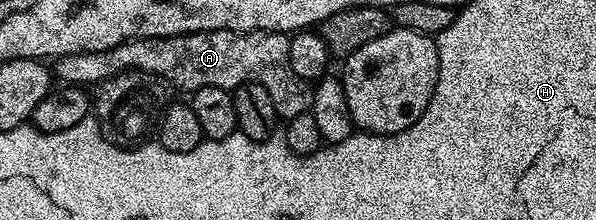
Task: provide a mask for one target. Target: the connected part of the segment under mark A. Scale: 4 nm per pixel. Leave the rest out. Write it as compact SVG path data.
M214 30L213 32L188 32L185 36L155 36L154 38L127 40L125 44L114 46L110 50L83 52L59 57L55 61L54 72L68 86L99 86L103 80L114 78L120 72L149 72L161 76L173 89L185 88L188 94L197 92L206 86L218 86L235 90L240 84L261 84L266 86L270 98L274 98L274 110L281 121L287 122L312 107L311 83L300 80L290 70L288 36L282 32L231 32Z

